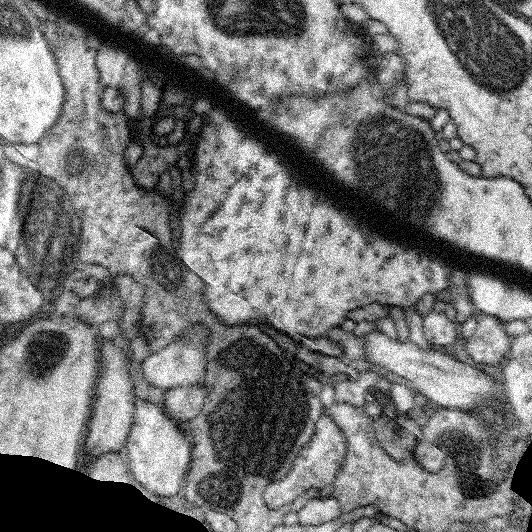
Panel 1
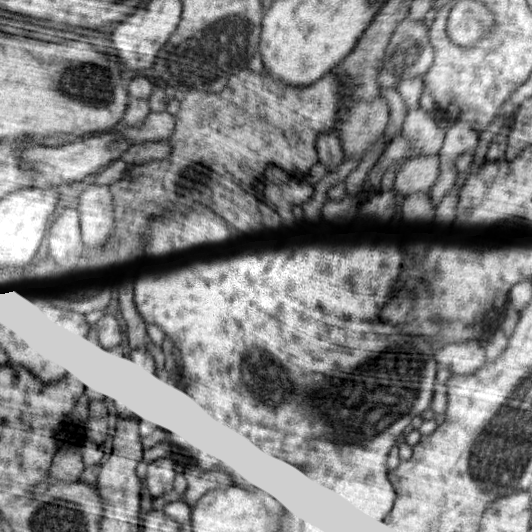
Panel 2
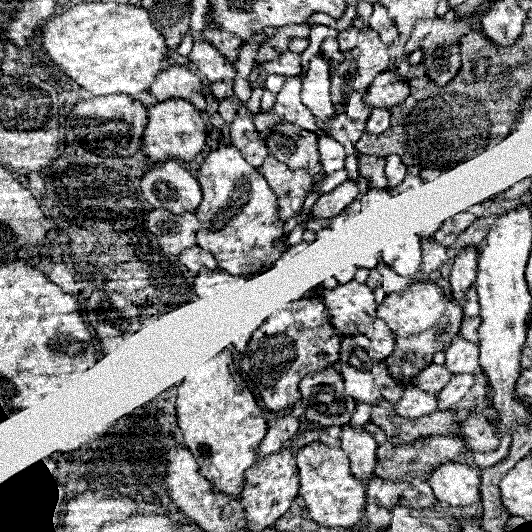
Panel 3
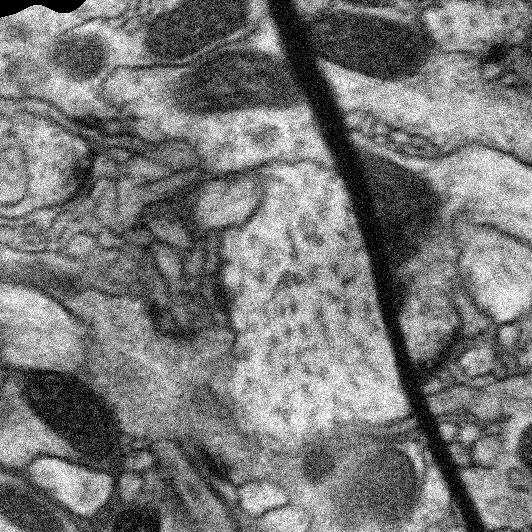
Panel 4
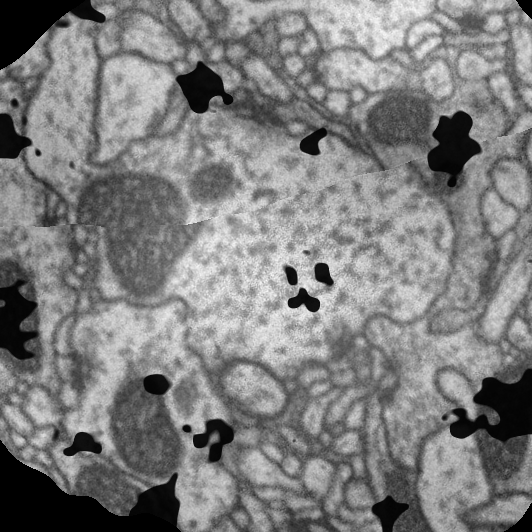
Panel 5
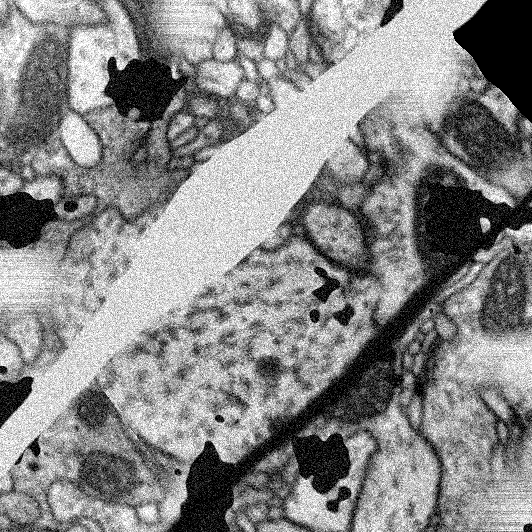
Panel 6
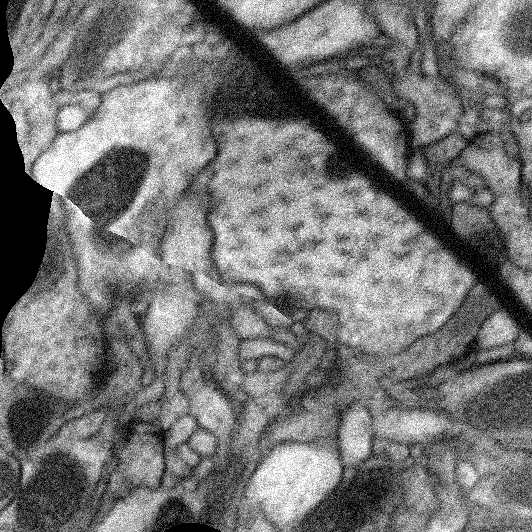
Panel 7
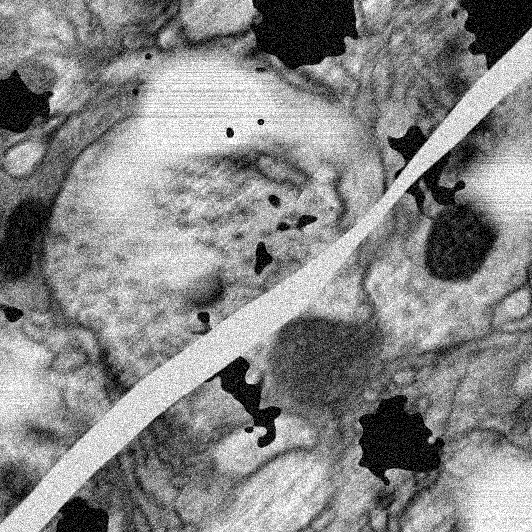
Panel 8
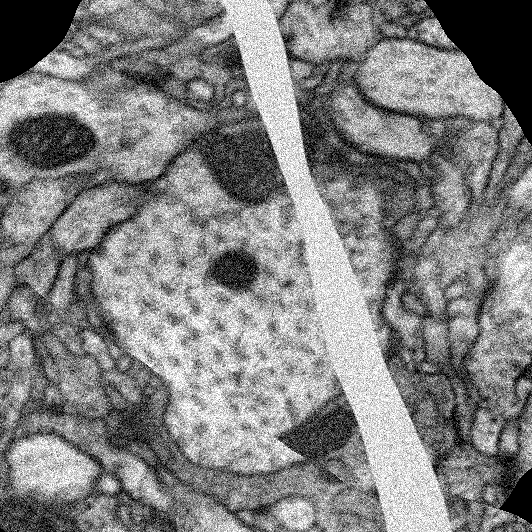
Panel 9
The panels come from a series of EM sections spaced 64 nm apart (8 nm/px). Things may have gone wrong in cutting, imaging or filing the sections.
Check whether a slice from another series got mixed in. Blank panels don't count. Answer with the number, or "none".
3

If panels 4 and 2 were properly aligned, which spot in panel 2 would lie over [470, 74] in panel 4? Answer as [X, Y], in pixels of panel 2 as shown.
[456, 519]

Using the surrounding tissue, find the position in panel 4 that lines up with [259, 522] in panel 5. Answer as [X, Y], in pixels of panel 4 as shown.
[103, 142]

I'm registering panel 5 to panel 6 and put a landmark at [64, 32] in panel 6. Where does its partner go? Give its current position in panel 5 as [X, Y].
[491, 493]

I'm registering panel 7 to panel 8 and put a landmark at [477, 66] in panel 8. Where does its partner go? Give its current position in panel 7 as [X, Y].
[76, 356]

